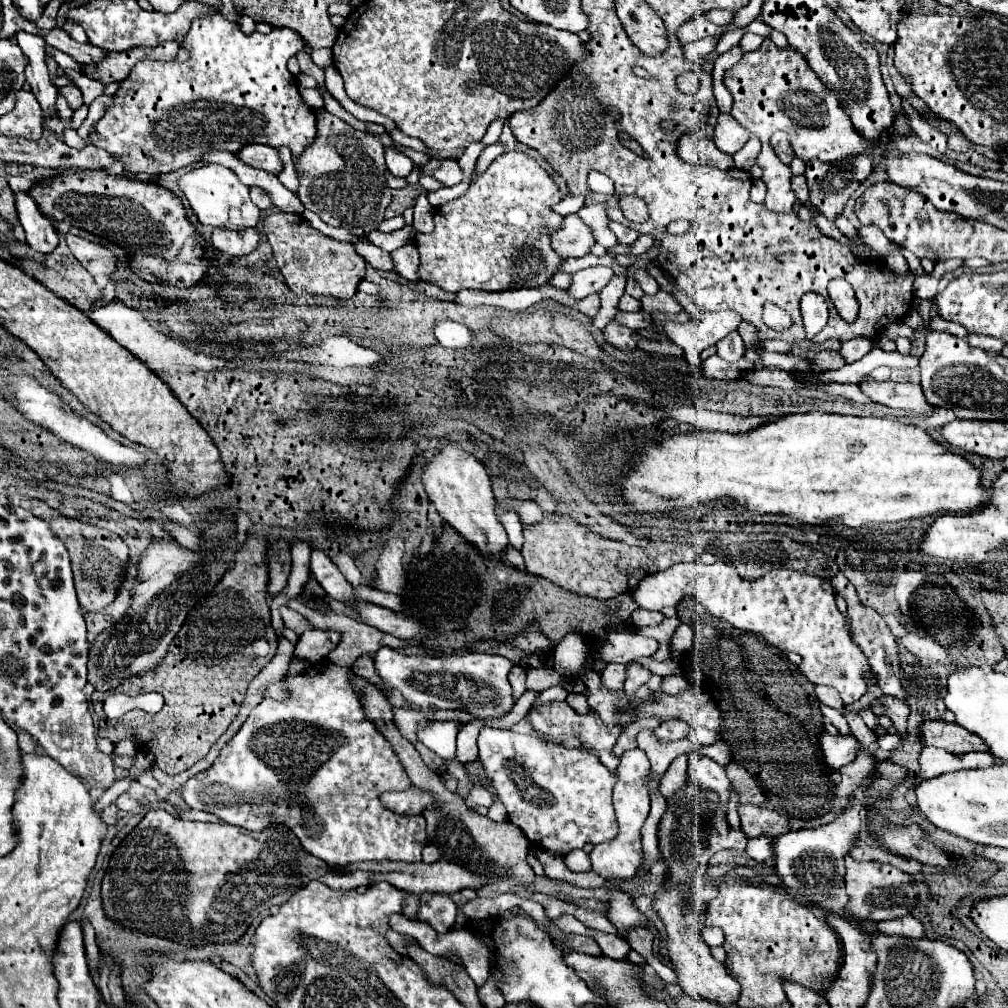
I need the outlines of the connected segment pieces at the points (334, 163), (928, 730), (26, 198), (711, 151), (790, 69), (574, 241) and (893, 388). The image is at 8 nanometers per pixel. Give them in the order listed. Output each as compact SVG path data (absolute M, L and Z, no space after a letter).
M324 109L316 113L316 119L318 137L300 155L298 163L298 197L304 207L320 215L324 223L366 237L384 221L384 211L392 201L392 189L386 183L384 147L376 137L356 131Z
M924 721L920 727L920 737L924 745L934 745L956 755L968 751L986 751L986 743L980 737L974 737L974 733L968 729L946 721Z
M14 191L16 213L26 231L26 243L38 253L50 253L58 245L58 233L52 221L38 209L28 191Z
M696 131L684 133L678 139L678 157L694 165L712 165L718 169L734 167L734 159L728 153L722 153L710 137L700 137Z
M764 41L760 49L744 53L742 59L724 73L724 85L734 97L730 115L752 135L762 141L762 151L756 165L764 171L764 155L768 149L768 139L774 131L786 131L796 157L802 161L820 159L826 163L840 161L844 157L854 157L866 149L876 149L884 143L880 139L862 139L854 129L850 115L838 105L838 99L808 67L802 53L796 49L780 49L772 41Z
M578 215L564 217L560 231L552 235L552 247L564 259L588 255L594 243L596 239L592 235L592 229Z
M864 377L858 383L860 391L874 403L882 403L894 409L906 409L914 413L930 413L930 405L922 393L920 385L914 383L894 383L894 381L874 381Z

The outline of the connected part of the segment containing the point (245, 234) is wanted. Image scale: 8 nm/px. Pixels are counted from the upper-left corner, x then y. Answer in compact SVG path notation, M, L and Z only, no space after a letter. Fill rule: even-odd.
M212 229L212 245L226 257L244 257L258 247L258 231L256 229Z

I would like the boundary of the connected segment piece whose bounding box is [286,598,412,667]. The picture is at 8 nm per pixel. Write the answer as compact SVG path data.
M297 598L289 600L286 605L301 615L304 615L312 627L319 629L334 629L342 633L340 643L328 655L328 659L330 659L332 663L340 665L340 667L352 667L352 663L354 663L360 655L364 655L364 653L376 653L380 647L406 649L406 647L412 645L410 641L402 641L402 639L392 637L392 635L382 635L382 633L376 631L374 627L370 627L370 625L366 625L366 623L358 623L358 621L346 617L346 615L336 615L336 613L332 613L332 611L314 611L314 609L304 605Z

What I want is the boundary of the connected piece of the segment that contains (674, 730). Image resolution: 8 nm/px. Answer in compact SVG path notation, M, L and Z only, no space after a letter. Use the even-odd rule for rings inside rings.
M674 717L674 719L670 719L670 721L664 721L660 727L656 727L654 733L656 733L656 737L660 737L660 739L674 741L674 739L686 737L688 725L686 725L686 721L678 721L678 719Z

